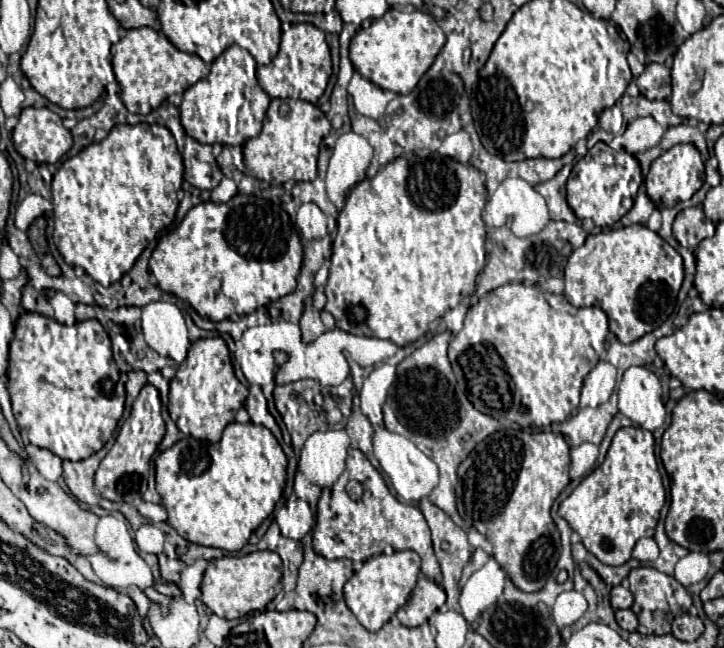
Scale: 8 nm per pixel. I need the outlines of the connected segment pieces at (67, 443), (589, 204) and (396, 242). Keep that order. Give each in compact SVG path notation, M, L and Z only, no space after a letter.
M24 312L16 322L14 340L10 342L8 394L22 436L26 436L30 444L46 448L62 460L72 462L84 460L98 452L114 436L126 398L124 384L120 384L120 370L112 358L110 336L98 320L84 320L74 326L64 326L34 312Z
M598 142L572 168L566 184L568 204L580 220L590 218L596 226L602 228L614 226L632 208L634 198L646 176L642 174L640 164L632 154L628 154L626 150L612 150L608 144Z
M422 150L398 156L396 160L388 162L374 178L366 178L360 184L356 184L352 188L352 192L348 194L346 204L338 216L338 238L334 238L334 244L332 244L330 276L328 276L328 282L324 286L324 294L326 294L324 310L334 316L336 326L344 332L350 332L350 334L384 338L384 340L392 340L396 346L404 346L408 342L418 340L422 334L426 334L428 324L432 320L440 318L446 310L450 310L454 300L458 306L464 300L464 296L472 294L474 286L476 286L476 276L486 266L486 248L484 248L486 228L482 222L482 210L486 204L486 194L488 194L488 190L484 186L484 176L480 170L476 170L470 164L460 164L452 158L446 158L438 152L422 152Z

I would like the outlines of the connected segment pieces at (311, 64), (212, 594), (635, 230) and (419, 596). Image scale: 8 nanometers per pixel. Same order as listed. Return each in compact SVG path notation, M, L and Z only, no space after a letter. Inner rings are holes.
M290 24L282 32L282 42L276 58L268 66L258 66L256 76L270 98L300 98L316 104L324 94L332 74L330 48L324 32L314 24Z
M250 552L246 556L224 556L212 560L202 578L202 602L220 618L234 620L250 612L264 610L276 596L282 578L282 560L276 552Z
M632 224L628 228L590 234L584 246L572 252L564 268L564 282L566 282L564 298L572 306L600 306L608 316L610 330L618 336L620 342L630 344L642 338L644 334L656 330L674 312L682 280L684 280L682 256L656 232L648 230L642 224Z
M420 576L408 602L398 610L398 620L408 626L422 626L446 602L446 592L430 578Z

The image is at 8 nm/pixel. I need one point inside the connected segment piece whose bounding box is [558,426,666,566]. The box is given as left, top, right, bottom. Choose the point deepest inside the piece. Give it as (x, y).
(619, 503)

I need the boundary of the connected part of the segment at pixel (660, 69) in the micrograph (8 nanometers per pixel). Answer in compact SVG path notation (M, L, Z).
M648 64L644 74L636 78L640 92L648 100L664 100L670 96L670 70L664 64Z

